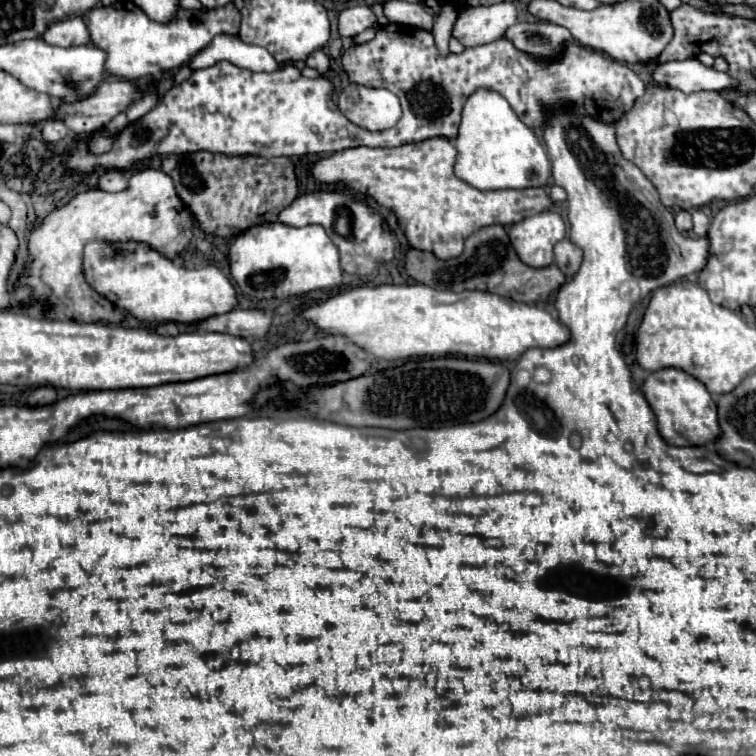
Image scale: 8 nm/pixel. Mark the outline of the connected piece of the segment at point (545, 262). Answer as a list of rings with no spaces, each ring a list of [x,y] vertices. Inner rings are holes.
[[[544,211],[514,223],[508,235],[526,265],[548,267],[554,263],[554,245],[566,237],[566,225],[558,213]]]

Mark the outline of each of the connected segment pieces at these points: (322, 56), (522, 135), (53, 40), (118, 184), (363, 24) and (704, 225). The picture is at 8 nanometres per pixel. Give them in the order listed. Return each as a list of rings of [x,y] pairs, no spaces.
[[[316,49],[308,59],[306,59],[306,65],[308,67],[314,67],[314,69],[318,69],[320,73],[326,73],[328,71],[328,55],[322,51],[322,49]]]
[[[476,89],[468,97],[456,139],[456,175],[476,189],[544,187],[550,179],[550,161],[536,133],[526,127],[508,101],[492,89]]]
[[[82,17],[60,21],[60,25],[50,25],[48,33],[44,33],[44,37],[40,37],[40,39],[46,41],[48,45],[58,45],[58,47],[90,43],[88,29],[86,29]]]
[[[106,171],[102,177],[100,177],[100,189],[104,191],[110,191],[110,193],[118,193],[118,191],[124,191],[128,189],[128,179],[124,177],[124,173],[120,171]]]
[[[356,5],[356,7],[346,7],[338,15],[338,31],[340,37],[356,37],[362,33],[366,27],[376,25],[376,17],[366,5]]]
[[[700,209],[692,211],[692,221],[694,221],[694,229],[692,229],[692,231],[694,231],[698,237],[704,237],[706,231],[708,231],[708,227],[710,227],[710,219],[706,217],[706,213],[700,211]]]

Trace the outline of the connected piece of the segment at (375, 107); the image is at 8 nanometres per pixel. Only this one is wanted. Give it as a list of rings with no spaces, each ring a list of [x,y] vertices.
[[[350,83],[338,97],[338,109],[348,121],[368,131],[384,131],[400,119],[400,103],[388,89],[370,89]]]

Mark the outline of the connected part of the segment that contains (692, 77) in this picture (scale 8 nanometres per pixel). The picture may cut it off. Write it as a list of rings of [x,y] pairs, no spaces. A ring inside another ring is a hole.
[[[698,59],[684,61],[668,61],[660,63],[652,71],[652,79],[658,85],[674,87],[684,93],[692,91],[720,91],[736,85],[726,73],[718,73],[712,67],[704,67]]]

